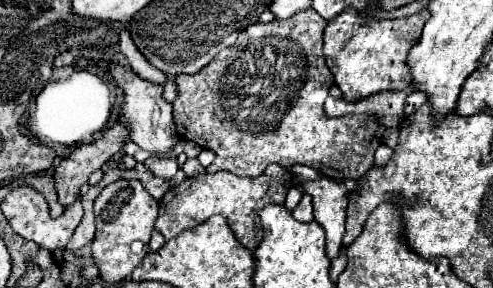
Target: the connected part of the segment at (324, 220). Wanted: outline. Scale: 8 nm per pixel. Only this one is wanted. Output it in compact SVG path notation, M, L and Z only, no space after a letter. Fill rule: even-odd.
M321 177L317 181L303 181L303 191L313 197L315 221L327 231L327 255L333 259L339 255L341 239L345 233L345 207L347 189L343 183Z

